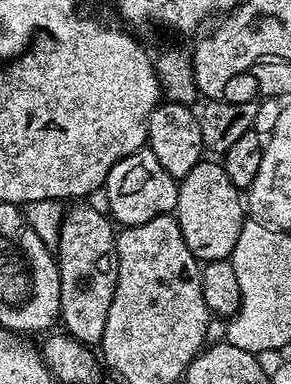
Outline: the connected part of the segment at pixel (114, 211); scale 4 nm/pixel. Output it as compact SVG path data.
M144 147L138 149L136 153L131 153L128 157L122 157L111 168L105 186L106 193L106 212L120 226L140 225L149 223L149 219L174 214L179 194L179 181L173 175L169 175L169 171L165 171L165 167L161 167L157 155L153 155L150 147Z

